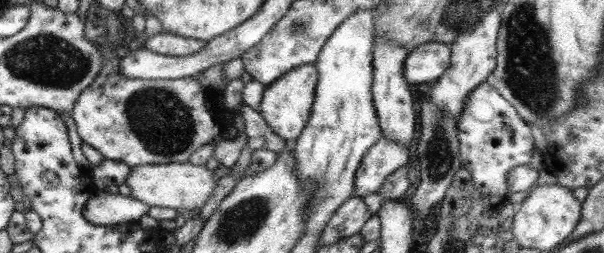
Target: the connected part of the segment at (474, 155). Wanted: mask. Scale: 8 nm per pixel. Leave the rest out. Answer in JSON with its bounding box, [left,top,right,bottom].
[456,81,534,195]

